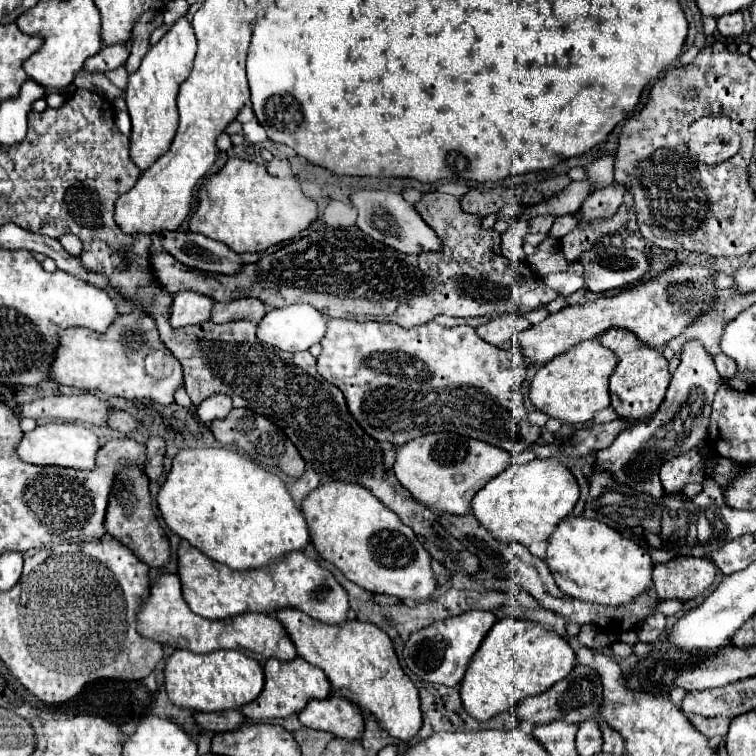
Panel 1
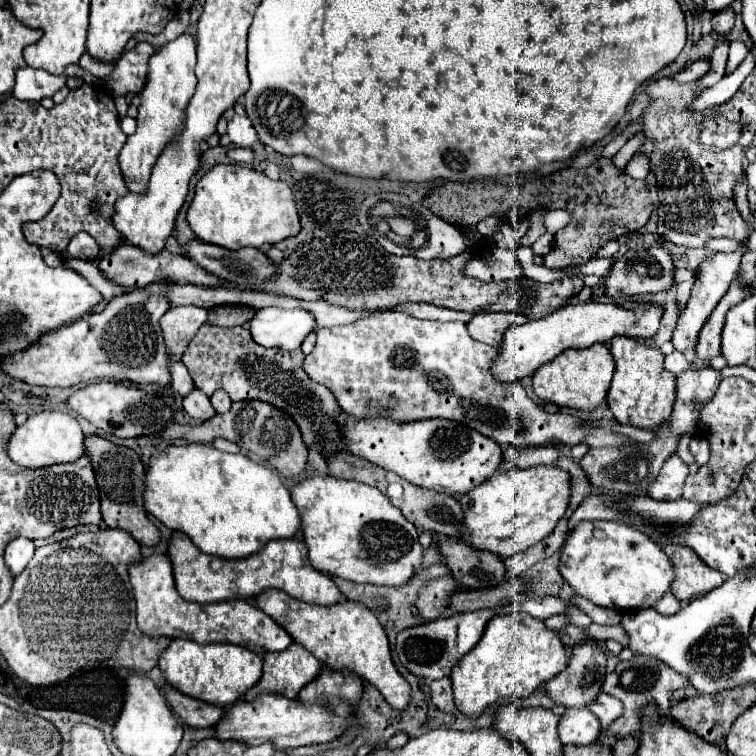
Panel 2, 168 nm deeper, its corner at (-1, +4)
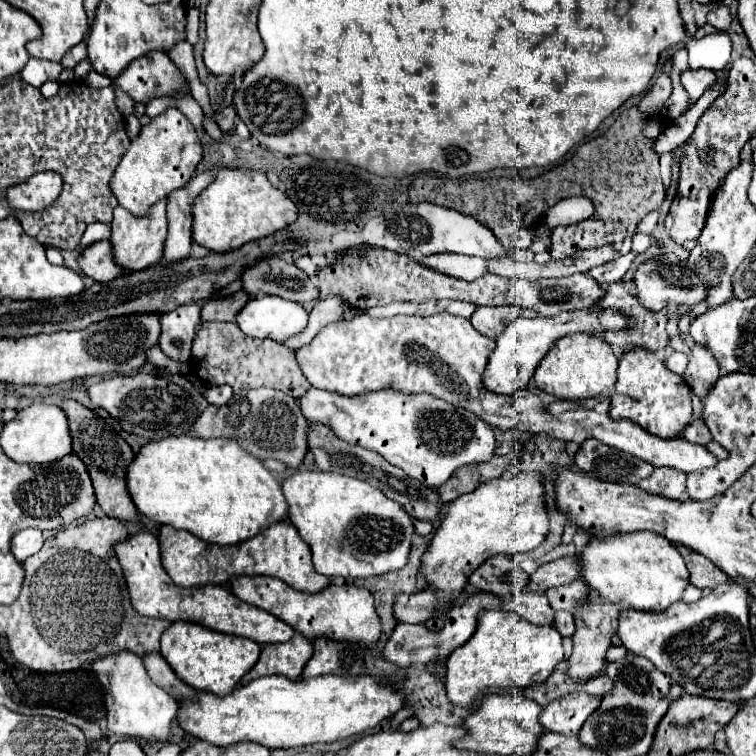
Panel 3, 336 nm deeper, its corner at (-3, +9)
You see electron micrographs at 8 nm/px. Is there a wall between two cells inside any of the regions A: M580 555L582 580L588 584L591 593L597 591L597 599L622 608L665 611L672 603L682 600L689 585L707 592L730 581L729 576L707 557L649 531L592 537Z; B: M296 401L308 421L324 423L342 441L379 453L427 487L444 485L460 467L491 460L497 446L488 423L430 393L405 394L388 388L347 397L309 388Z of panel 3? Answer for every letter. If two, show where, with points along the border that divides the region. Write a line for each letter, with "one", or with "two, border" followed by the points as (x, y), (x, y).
A: two, border (676, 544), (675, 546), (689, 573), (690, 584)
B: one

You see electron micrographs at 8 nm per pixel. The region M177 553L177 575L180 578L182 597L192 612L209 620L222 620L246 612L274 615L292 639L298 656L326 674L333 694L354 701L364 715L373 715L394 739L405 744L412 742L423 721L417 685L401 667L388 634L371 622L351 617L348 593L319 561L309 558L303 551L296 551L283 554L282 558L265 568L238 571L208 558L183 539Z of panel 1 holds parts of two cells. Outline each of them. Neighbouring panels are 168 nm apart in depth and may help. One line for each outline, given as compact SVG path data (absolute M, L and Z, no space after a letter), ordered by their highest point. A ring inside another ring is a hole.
M183 539L178 545L177 553L177 575L180 578L182 597L190 610L198 616L222 620L246 612L273 615L278 609L290 607L326 624L341 624L351 618L348 593L331 572L303 551L283 554L282 558L265 568L241 571L232 570L226 564L208 558Z
M290 607L278 609L273 615L286 629L298 656L326 674L333 694L354 701L364 715L373 715L394 739L412 742L423 721L419 689L401 667L385 631L353 617L341 624L326 624Z

